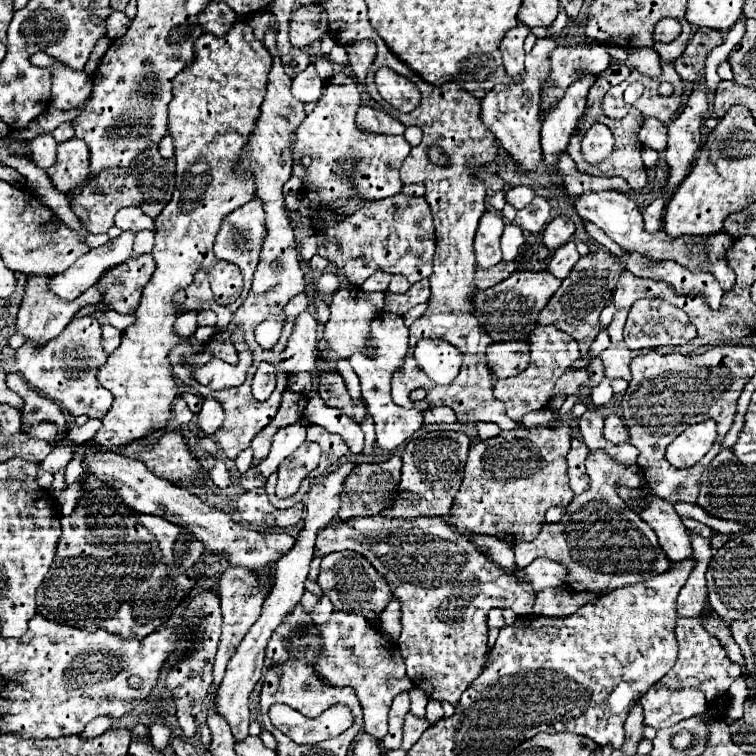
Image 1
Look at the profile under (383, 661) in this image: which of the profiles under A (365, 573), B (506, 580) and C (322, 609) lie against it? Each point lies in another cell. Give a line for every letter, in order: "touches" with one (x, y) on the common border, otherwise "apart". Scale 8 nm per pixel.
A: touches (355, 613)
B: touches (405, 664)
C: touches (325, 621)

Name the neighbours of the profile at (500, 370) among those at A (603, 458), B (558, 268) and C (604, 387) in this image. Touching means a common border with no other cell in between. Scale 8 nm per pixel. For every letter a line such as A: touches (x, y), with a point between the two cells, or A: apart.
A: apart
B: apart
C: apart

